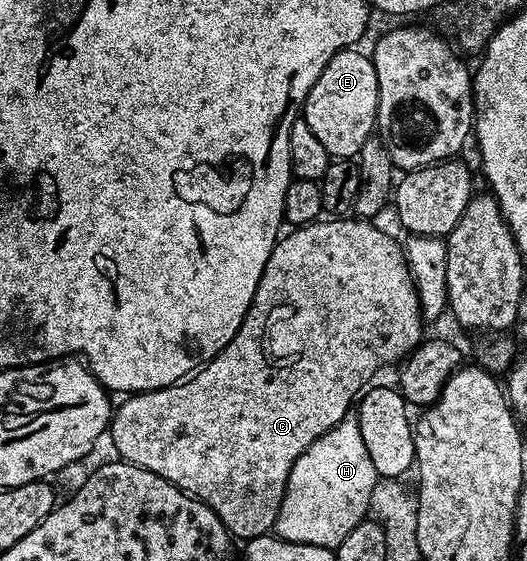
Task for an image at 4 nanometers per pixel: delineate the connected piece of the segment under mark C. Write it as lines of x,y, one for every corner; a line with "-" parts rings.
330,216
325,220
310,222
307,226
291,229
291,234
283,233
272,248
272,256
268,256
268,264
264,264
264,276
260,276
260,284
256,288
256,296
252,296
252,304
232,340
212,361
207,362
193,376
187,377
172,386
159,390
146,390
142,394
132,394
121,399
113,411
108,427
108,438
114,441
114,450
123,462
144,468
148,472
156,472
173,486
179,486
187,494
210,507
231,535
238,540
258,538
261,534
270,534
274,521
278,519
278,509
286,495
288,476
292,472
292,464
324,432
328,432
346,414
351,413
356,399
371,385
374,373
385,362
401,363
406,355
411,354
423,341
421,302
417,288
410,274
406,253
400,242
390,234
385,234
373,221
363,220
357,216

